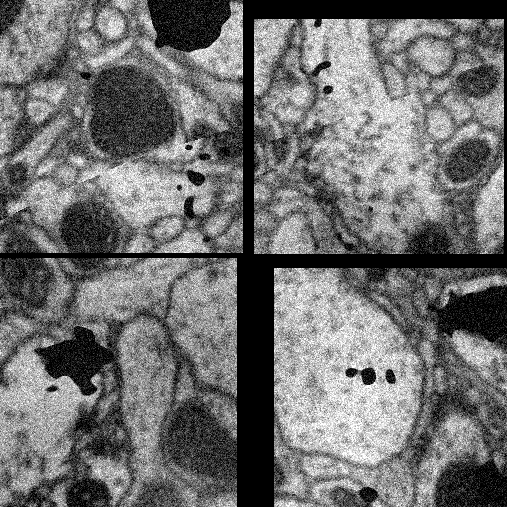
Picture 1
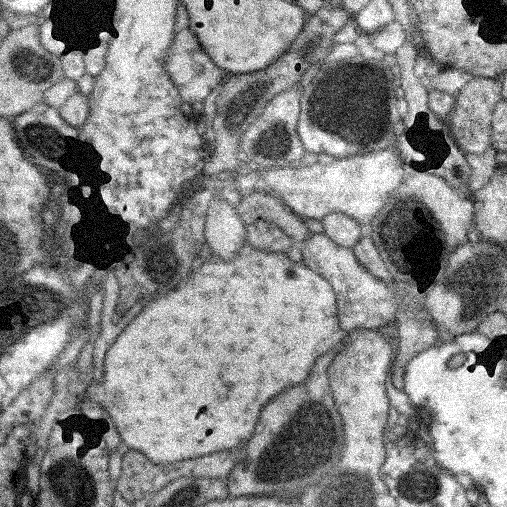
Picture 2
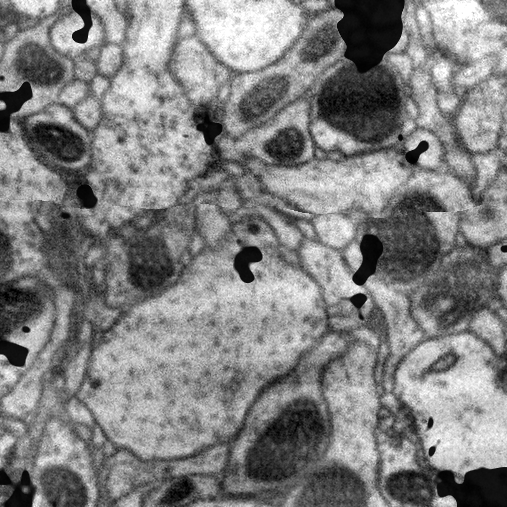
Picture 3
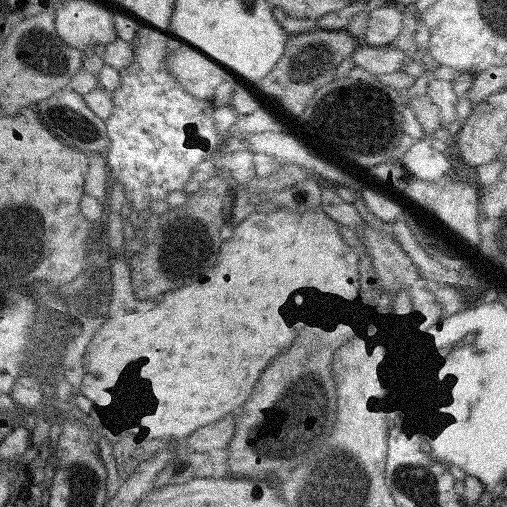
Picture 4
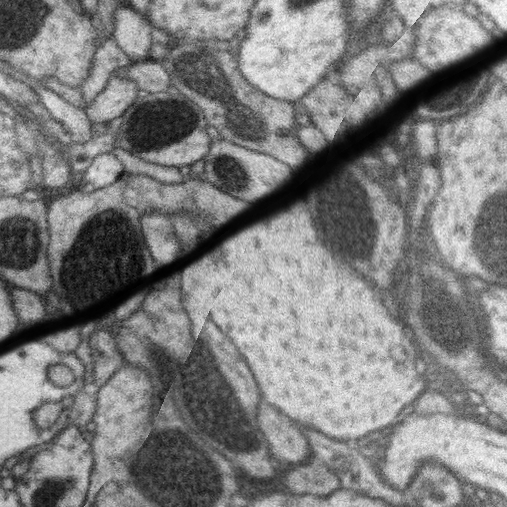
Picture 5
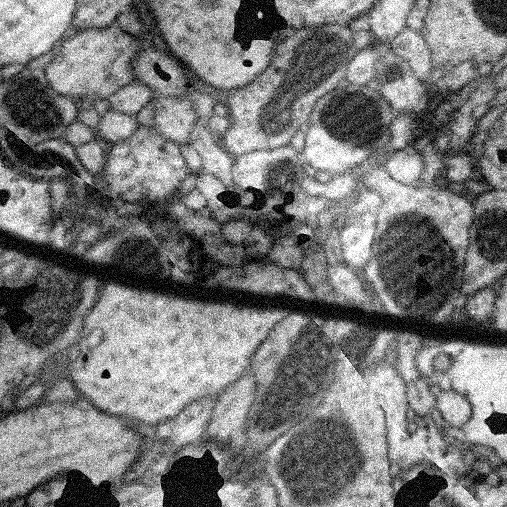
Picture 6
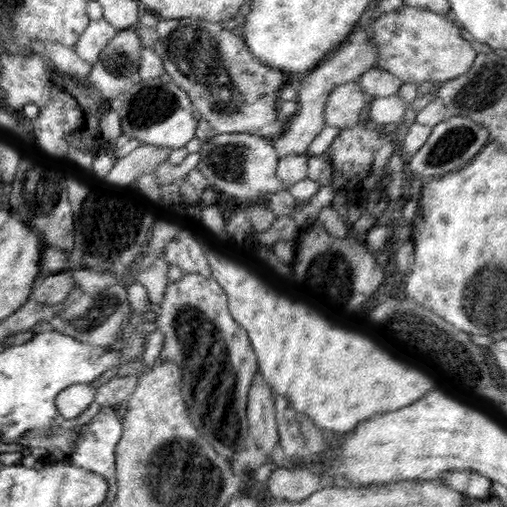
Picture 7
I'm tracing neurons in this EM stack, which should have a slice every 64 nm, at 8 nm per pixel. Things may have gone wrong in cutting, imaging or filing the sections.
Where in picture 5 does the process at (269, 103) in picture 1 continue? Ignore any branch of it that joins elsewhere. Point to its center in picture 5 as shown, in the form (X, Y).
(332, 110)

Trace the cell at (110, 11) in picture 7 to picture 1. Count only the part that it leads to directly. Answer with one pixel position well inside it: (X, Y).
(112, 26)

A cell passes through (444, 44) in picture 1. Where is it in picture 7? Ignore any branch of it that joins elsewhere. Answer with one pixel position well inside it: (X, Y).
(420, 48)

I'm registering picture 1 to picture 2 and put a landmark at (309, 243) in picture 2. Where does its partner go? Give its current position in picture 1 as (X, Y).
(197, 242)

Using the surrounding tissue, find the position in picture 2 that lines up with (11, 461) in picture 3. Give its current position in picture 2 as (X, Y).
(22, 461)

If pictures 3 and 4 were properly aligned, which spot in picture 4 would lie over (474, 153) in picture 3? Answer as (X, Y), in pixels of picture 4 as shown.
(479, 166)

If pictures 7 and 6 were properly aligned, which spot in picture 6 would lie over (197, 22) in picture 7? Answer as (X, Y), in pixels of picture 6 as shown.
(311, 29)

